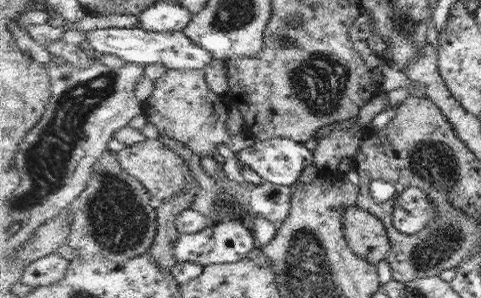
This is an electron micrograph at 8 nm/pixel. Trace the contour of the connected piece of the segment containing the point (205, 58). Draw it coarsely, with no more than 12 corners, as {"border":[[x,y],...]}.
{"border":[[90,30],[96,54],[171,70],[216,61],[185,31]]}

